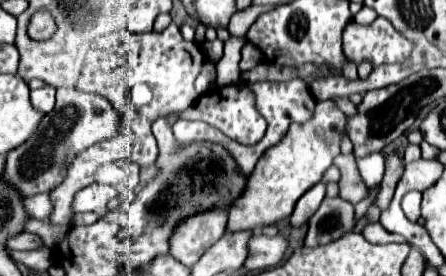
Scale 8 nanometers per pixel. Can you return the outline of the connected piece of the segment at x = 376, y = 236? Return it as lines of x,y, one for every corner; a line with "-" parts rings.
368,224
362,232
366,236
368,242
374,242
374,244
390,244
390,242
406,242
402,236
396,236
396,234
390,234
388,230
384,230
380,224

